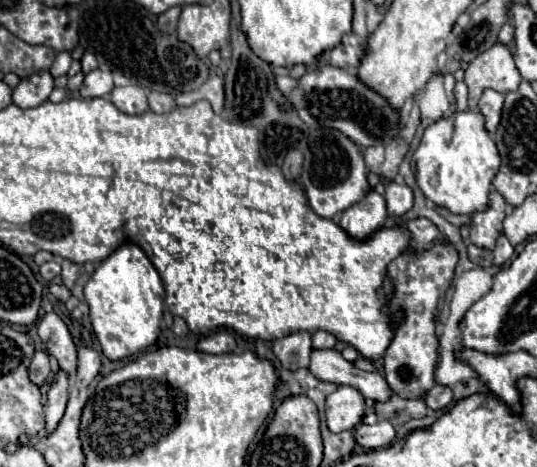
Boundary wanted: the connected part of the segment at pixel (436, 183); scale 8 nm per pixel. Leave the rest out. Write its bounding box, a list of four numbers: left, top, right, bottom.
[412,111,500,215]

